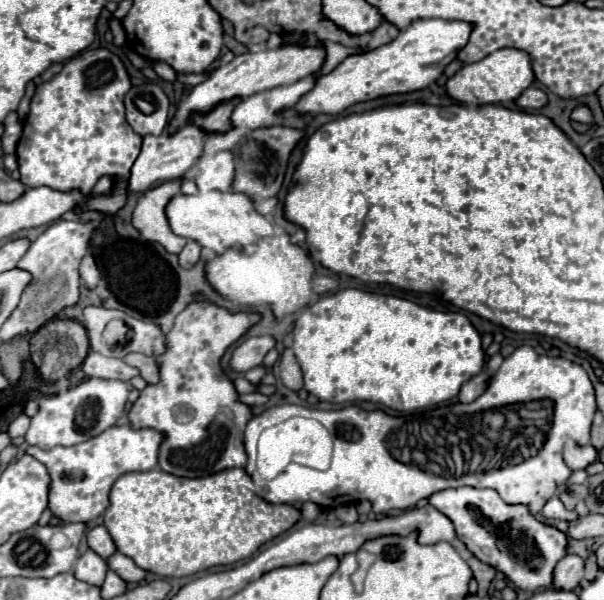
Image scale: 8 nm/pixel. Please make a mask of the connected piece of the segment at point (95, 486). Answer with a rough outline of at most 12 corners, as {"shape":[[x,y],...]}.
{"shape":[[112,426],[80,446],[28,446],[64,522],[104,514],[118,476],[152,470],[162,434]]}

